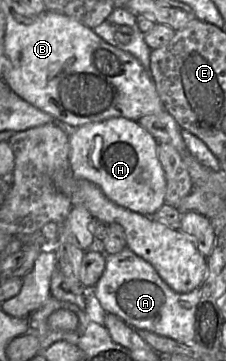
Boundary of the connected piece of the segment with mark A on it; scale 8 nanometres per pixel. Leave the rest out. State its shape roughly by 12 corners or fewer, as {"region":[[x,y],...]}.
{"region":[[127,246],[93,294],[135,330],[193,341],[201,288],[174,291]]}

